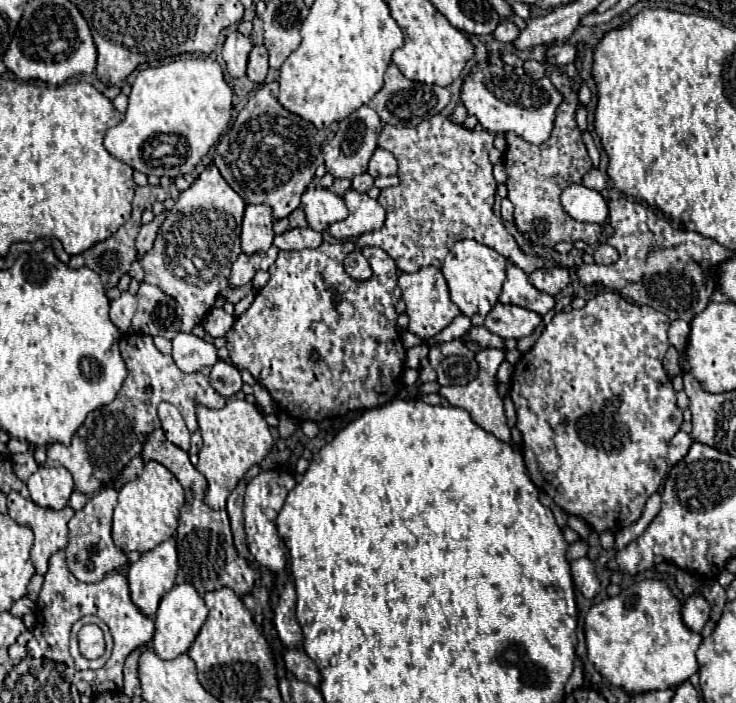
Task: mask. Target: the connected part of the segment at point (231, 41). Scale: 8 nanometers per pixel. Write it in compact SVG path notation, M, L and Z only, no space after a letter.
M229 32L223 44L223 60L227 64L227 70L233 78L241 78L245 76L245 68L247 68L247 56L251 52L253 44L247 36L243 36L241 32Z

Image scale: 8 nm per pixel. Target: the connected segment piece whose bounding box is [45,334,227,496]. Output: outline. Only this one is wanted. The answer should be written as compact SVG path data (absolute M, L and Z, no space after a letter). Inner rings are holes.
M125 334L119 344L123 362L129 370L129 376L125 378L121 390L117 392L115 400L107 406L101 406L99 410L91 412L83 426L75 432L71 446L65 444L51 444L47 446L47 466L63 466L73 474L75 488L83 494L91 496L101 488L101 482L107 482L125 466L133 456L141 452L141 446L149 432L159 428L157 418L157 406L159 402L169 402L177 406L177 410L183 414L183 420L191 432L197 432L197 420L195 420L195 402L201 402L207 408L221 408L225 406L227 398L217 394L211 386L209 376L197 372L197 374L185 374L181 372L171 354L161 354L155 346L151 336L145 334Z

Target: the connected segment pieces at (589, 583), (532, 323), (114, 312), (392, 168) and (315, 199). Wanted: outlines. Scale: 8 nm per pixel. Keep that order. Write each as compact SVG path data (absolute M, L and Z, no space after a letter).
M587 556L579 558L571 564L571 574L573 574L573 582L575 582L577 590L587 600L593 600L599 594L601 584L599 584L599 578L597 578L597 572L595 572L595 564Z
M497 302L485 318L485 328L501 338L525 338L541 324L541 316L521 306Z
M123 292L117 300L111 302L111 322L121 332L129 332L135 308L137 308L137 298L133 294L129 294L129 292Z
M377 148L373 158L369 160L369 170L367 170L373 178L377 176L393 176L397 174L397 158L393 154L389 154L387 150Z
M319 184L305 190L305 194L301 196L301 208L305 210L309 226L317 232L327 230L329 224L337 220L345 220L349 214L345 200L335 192L321 188Z

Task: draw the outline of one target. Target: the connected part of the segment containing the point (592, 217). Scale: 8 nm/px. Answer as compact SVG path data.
M573 184L563 190L561 204L565 212L579 222L603 224L607 218L607 202L597 190L589 190L583 184Z

